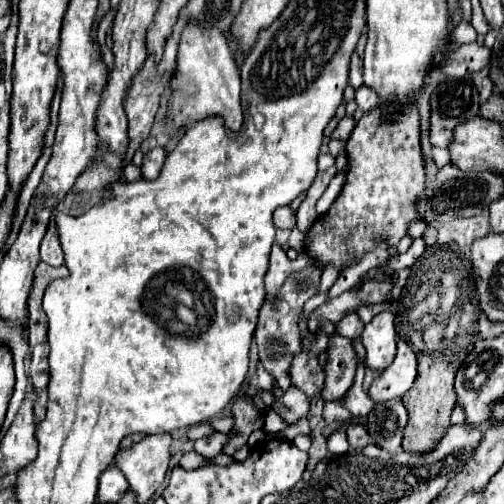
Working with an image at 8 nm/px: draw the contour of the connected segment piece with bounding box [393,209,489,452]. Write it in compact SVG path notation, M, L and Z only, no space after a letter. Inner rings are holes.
M489 211L469 218L458 217L450 222L432 222L431 225L437 229L437 246L433 250L433 256L419 258L411 266L411 274L401 288L399 298L393 302L393 314L395 314L395 330L397 336L407 342L413 352L421 358L419 360L419 374L417 382L411 386L409 394L405 394L403 404L409 412L409 422L405 426L403 434L403 450L407 452L425 452L431 450L441 436L449 428L449 416L455 408L455 390L453 390L453 378L469 350L473 348L477 336L479 336L479 298L475 288L475 274L471 266L471 244L475 238L481 238L489 233Z

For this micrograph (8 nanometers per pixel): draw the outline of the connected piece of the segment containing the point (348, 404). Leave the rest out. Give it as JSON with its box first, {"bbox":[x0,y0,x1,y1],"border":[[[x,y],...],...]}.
{"bbox":[343,337,373,416],"border":[[[360,337],[353,339],[354,349],[359,357],[358,368],[351,390],[343,396],[343,406],[353,414],[353,416],[367,416],[369,410],[373,408],[373,400],[369,398],[367,392],[363,392],[363,378],[365,375],[365,348]]]}

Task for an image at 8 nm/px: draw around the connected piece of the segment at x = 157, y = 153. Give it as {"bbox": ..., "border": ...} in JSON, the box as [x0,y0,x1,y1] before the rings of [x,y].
{"bbox":[141,146,167,180],"border":[[[159,146],[151,148],[145,154],[143,164],[141,164],[141,176],[143,176],[143,180],[155,180],[159,176],[161,166],[165,162],[165,156],[167,156],[167,152],[163,148],[159,148]]]}

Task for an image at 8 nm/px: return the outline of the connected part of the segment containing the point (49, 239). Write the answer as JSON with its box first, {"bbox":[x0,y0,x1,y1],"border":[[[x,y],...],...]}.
{"bbox":[41,222,63,268],"border":[[[55,222],[49,224],[49,230],[47,230],[45,238],[41,240],[41,260],[47,262],[49,266],[55,266],[55,268],[63,264],[63,250],[59,246]]]}

